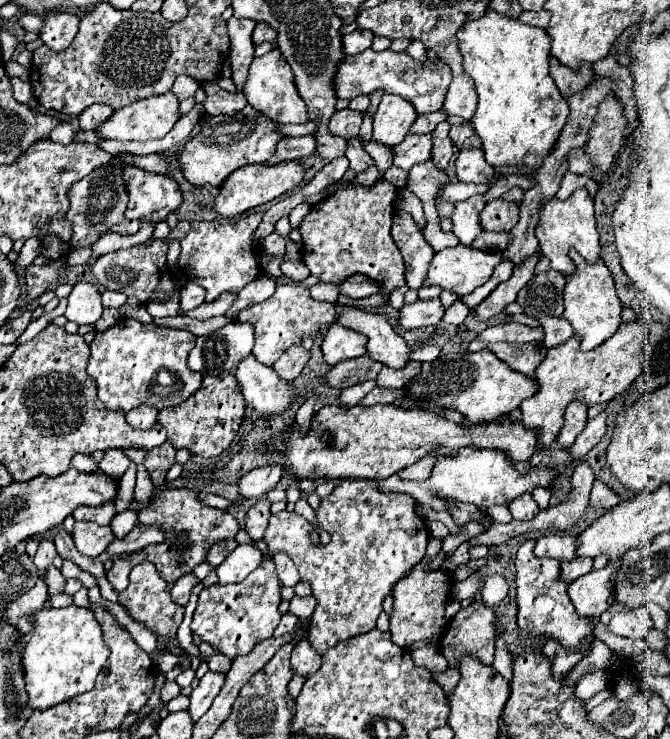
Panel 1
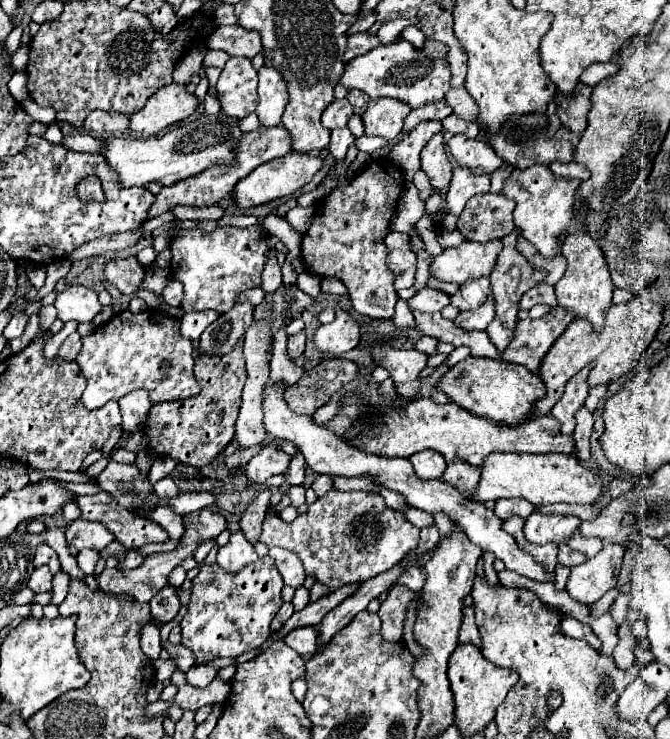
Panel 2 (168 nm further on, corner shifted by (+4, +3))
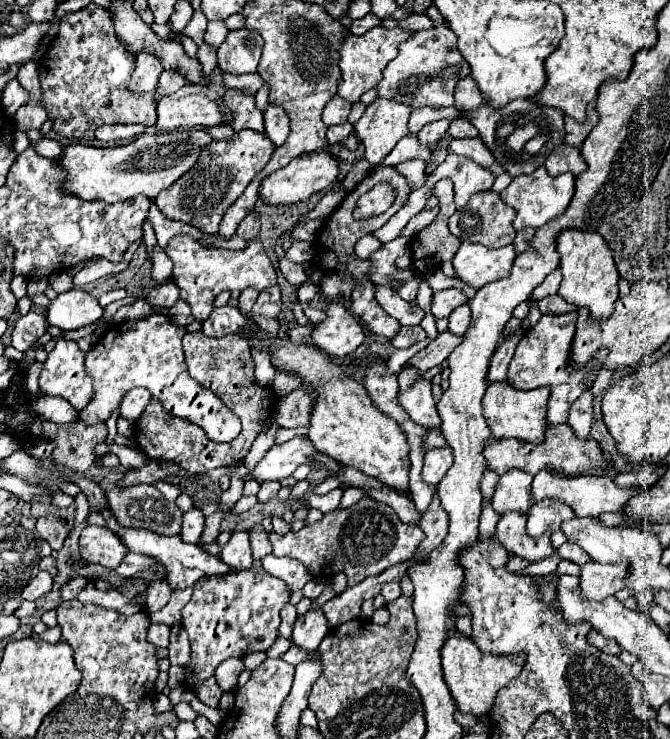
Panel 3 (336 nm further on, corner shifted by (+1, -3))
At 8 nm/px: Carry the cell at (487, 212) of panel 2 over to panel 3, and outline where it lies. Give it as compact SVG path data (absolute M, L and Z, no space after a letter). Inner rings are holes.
M485 191L485 193L473 195L463 211L455 211L451 215L449 229L461 241L481 243L481 245L485 245L489 249L499 249L499 247L505 247L505 245L513 243L513 239L515 239L515 233L517 233L515 227L513 227L515 215L517 213L513 209L509 209L495 191Z

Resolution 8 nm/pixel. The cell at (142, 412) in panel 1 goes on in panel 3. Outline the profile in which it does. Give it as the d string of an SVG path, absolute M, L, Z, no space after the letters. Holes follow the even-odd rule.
M139 387L139 389L133 389L133 391L129 391L129 393L125 395L125 399L123 399L121 407L119 407L119 415L121 415L123 419L135 423L135 421L143 415L145 407L149 405L149 401L151 401L149 391L145 391L145 389L141 389L141 387Z

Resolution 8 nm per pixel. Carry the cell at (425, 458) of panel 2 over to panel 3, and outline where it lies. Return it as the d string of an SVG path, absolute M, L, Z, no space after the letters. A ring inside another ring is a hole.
M445 447L445 449L429 449L425 453L425 463L423 463L423 481L429 483L429 485L437 485L443 475L449 471L449 467L453 465L453 455L451 455L451 449Z

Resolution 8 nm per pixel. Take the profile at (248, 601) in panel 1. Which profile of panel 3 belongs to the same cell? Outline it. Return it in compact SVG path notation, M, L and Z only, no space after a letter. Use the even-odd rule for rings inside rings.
M251 567L251 569L241 569L241 571L231 571L227 575L213 575L199 579L193 585L193 597L183 609L183 621L181 625L189 633L191 641L191 661L185 665L185 685L191 689L205 705L217 707L223 691L217 687L213 671L217 669L219 663L231 657L245 657L255 651L267 651L275 639L277 639L277 627L279 627L279 611L289 603L289 589L287 585L269 575L263 567Z

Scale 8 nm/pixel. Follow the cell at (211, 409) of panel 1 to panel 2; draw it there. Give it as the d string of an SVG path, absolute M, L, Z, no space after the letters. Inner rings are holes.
M238 341L234 351L224 357L198 353L194 361L194 377L198 377L198 383L202 385L200 395L182 401L154 403L142 431L148 437L148 447L156 455L172 457L184 465L204 467L234 439L234 423L238 417L236 409L240 407L240 393L246 381L242 341Z

